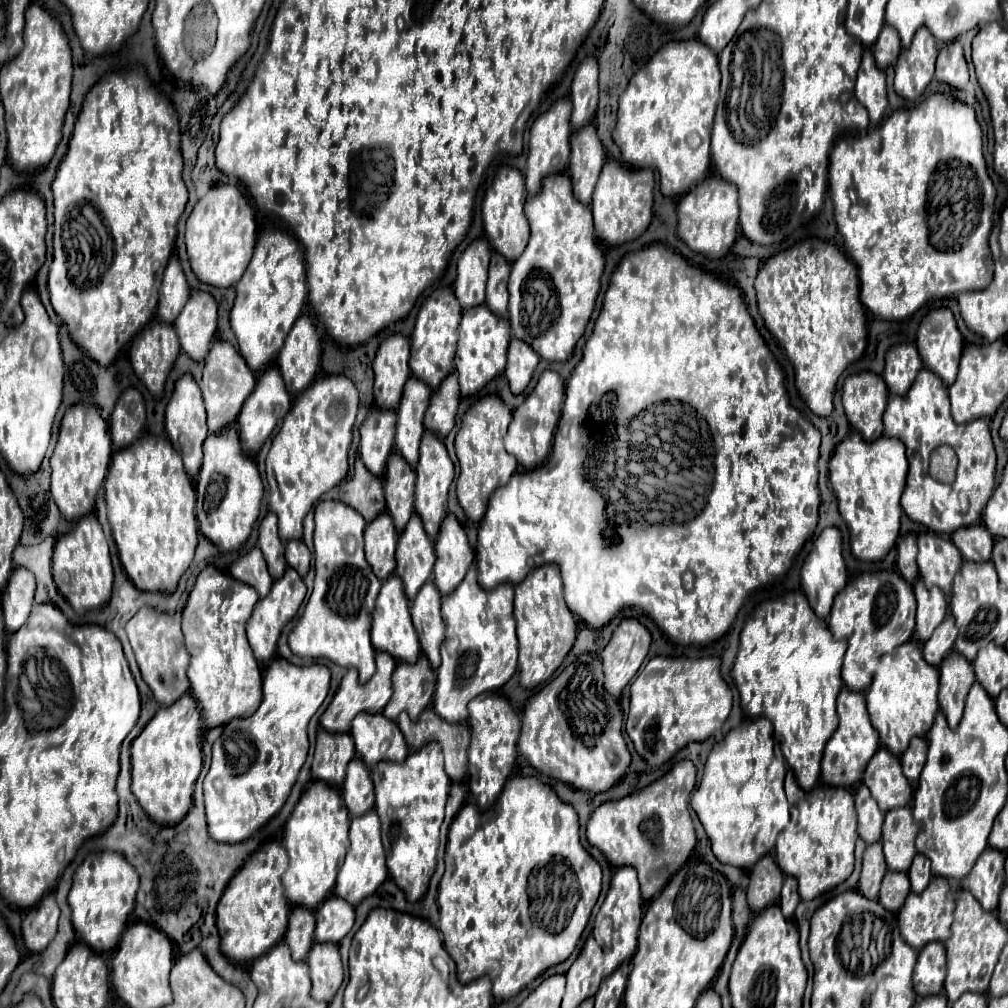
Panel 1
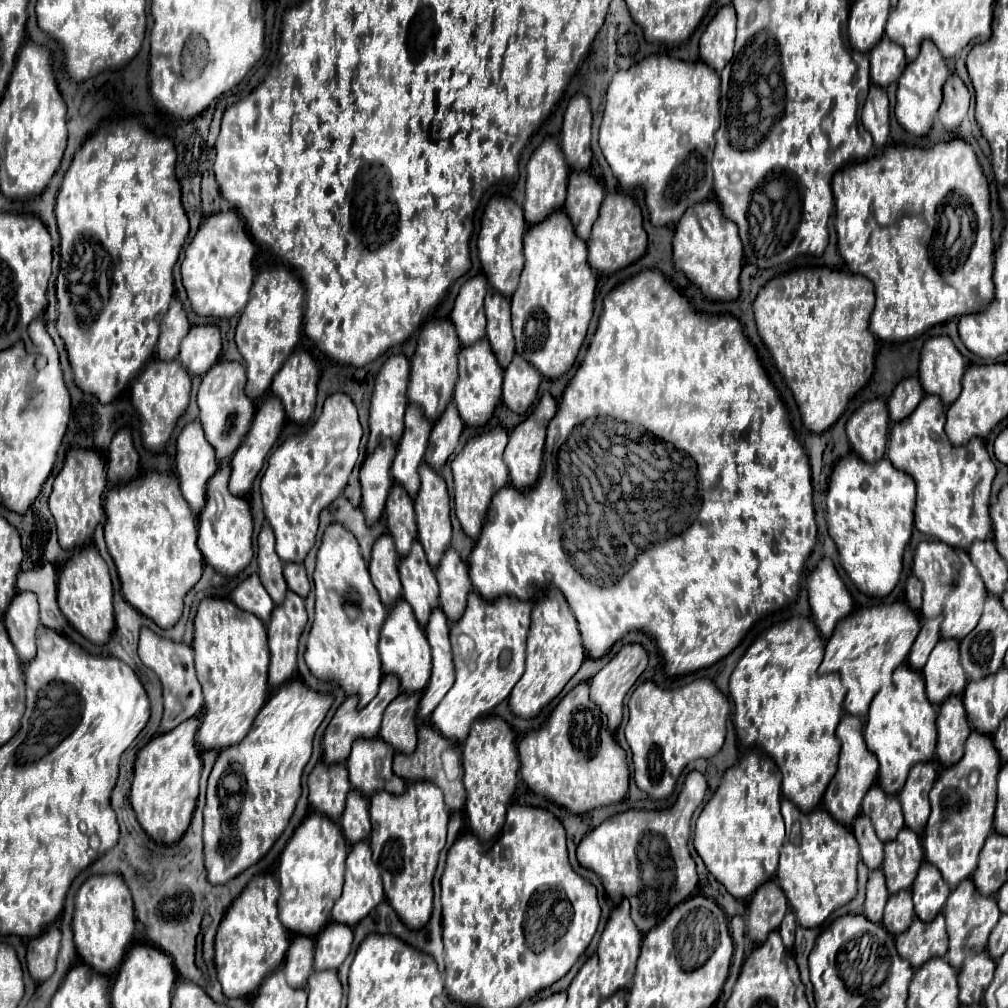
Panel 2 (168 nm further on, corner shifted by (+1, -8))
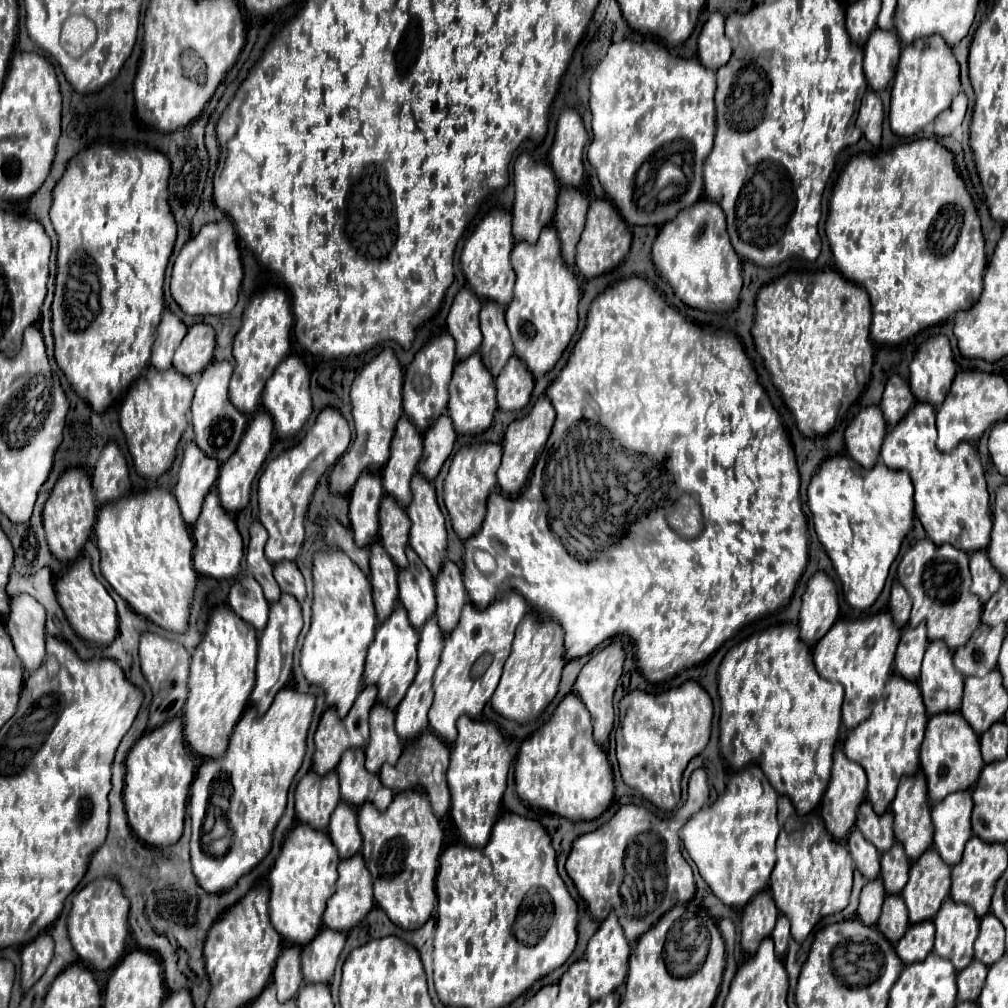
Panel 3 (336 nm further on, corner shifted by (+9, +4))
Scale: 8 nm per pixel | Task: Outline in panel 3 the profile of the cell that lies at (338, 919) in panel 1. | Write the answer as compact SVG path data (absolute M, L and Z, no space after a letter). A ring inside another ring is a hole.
M320 929L312 943L302 947L302 975L312 983L328 983L334 975L338 955L346 943L344 931Z

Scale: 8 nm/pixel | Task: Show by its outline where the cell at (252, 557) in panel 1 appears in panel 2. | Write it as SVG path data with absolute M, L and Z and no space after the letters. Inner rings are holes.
M250 575L244 579L234 591L232 591L232 601L242 609L252 615L256 615L262 623L268 623L270 613L274 609L274 601L270 599L268 591L260 583L258 575Z

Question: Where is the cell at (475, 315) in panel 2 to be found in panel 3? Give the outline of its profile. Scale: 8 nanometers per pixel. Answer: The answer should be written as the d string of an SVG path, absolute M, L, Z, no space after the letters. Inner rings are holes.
M470 287L460 289L458 295L454 297L446 325L448 325L450 335L456 341L458 361L466 359L468 355L472 355L472 351L478 351L480 347L480 341L482 341L482 333L478 327L480 307L482 307L482 301Z

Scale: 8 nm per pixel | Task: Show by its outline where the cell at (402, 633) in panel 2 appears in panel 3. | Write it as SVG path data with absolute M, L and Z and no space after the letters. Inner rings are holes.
M396 605L390 617L376 629L376 639L368 649L368 667L364 667L364 685L374 683L378 687L378 701L390 709L400 703L400 699L412 685L418 667L418 641L420 635L412 627L412 623L408 623L408 613L402 605Z

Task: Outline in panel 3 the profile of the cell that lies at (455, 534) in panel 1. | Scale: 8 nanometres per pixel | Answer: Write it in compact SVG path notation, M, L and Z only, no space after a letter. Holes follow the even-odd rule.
M446 561L440 573L434 577L436 591L436 619L444 633L452 631L460 619L460 611L466 603L466 589L462 583L462 571L456 563Z

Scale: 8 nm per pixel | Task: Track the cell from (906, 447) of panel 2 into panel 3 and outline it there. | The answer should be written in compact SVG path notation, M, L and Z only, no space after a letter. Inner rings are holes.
M916 401L914 407L906 413L902 421L898 421L890 431L886 433L880 449L880 457L884 465L892 469L904 469L910 473L910 479L914 483L914 513L922 527L926 529L928 537L936 545L950 543L956 549L962 549L966 553L986 549L990 543L990 531L992 531L992 519L990 519L990 499L986 491L986 479L984 469L978 457L978 451L968 443L962 441L954 451L942 453L936 449L934 443L934 407L926 401Z

